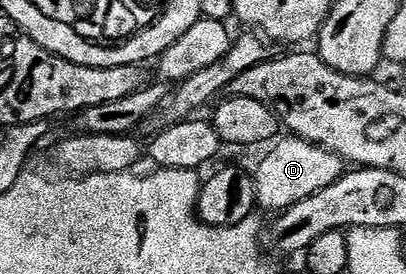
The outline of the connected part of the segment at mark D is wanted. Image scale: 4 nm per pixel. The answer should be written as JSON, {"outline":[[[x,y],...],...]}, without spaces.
{"outline":[[[292,135],[283,137],[258,163],[257,169],[255,168],[257,203],[262,210],[264,208],[277,209],[276,211],[287,210],[295,203],[323,191],[323,187],[331,187],[331,183],[338,181],[347,171],[346,161],[329,149],[323,148],[322,145],[317,145],[313,141],[304,141],[302,137]]]}

